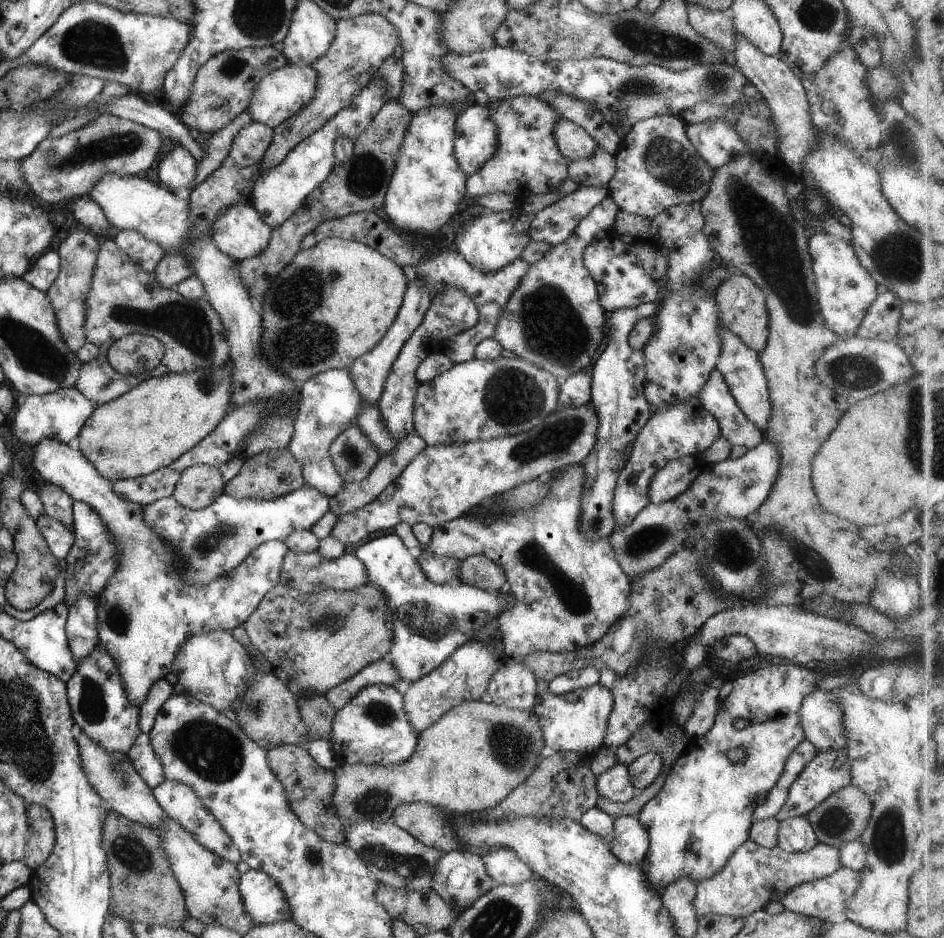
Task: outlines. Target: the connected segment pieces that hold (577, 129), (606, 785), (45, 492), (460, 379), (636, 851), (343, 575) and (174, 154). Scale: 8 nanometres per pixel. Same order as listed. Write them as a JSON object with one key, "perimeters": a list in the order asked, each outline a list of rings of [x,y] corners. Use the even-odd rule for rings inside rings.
{"perimeters":[[[[560,118],[553,133],[558,150],[569,162],[590,158],[599,147],[584,128],[568,119]]],[[[618,762],[597,777],[599,796],[612,802],[626,802],[638,794],[632,784],[628,765]]],[[[46,483],[40,488],[39,497],[43,502],[45,514],[50,518],[63,521],[69,528],[73,528],[73,501],[67,492],[59,486]]],[[[496,357],[492,360],[470,359],[454,366],[425,383],[419,383],[415,396],[413,421],[415,433],[427,445],[461,445],[470,441],[507,437],[528,432],[540,424],[558,404],[561,379],[523,358]]],[[[626,815],[615,819],[611,854],[624,864],[633,865],[645,859],[649,849],[649,836],[639,821],[639,815]]],[[[288,551],[283,560],[281,578],[282,584],[290,586],[290,588],[304,589],[322,583],[327,588],[336,589],[337,591],[347,590],[364,586],[369,582],[366,565],[355,555],[345,552],[340,558],[334,560],[326,560],[322,558],[317,551],[309,553],[297,553]]],[[[168,143],[158,164],[159,180],[169,191],[180,195],[190,193],[191,184],[197,175],[197,160],[181,145]]]]}

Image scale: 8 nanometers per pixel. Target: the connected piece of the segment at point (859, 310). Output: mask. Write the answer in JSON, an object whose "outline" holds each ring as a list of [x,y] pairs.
{"outline":[[[823,231],[809,237],[808,250],[813,258],[811,267],[816,277],[819,309],[826,326],[844,339],[854,337],[881,288],[860,264],[851,242]]]}

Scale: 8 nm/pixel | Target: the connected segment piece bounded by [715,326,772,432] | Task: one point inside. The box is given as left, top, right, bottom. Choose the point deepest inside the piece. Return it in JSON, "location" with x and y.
{"location":[740,365]}

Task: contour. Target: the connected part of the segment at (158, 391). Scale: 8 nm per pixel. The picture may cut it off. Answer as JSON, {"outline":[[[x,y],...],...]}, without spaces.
{"outline":[[[231,362],[221,367],[194,372],[168,373],[150,377],[109,403],[98,405],[78,435],[79,450],[109,481],[141,477],[174,462],[182,453],[198,444],[229,412]]]}

